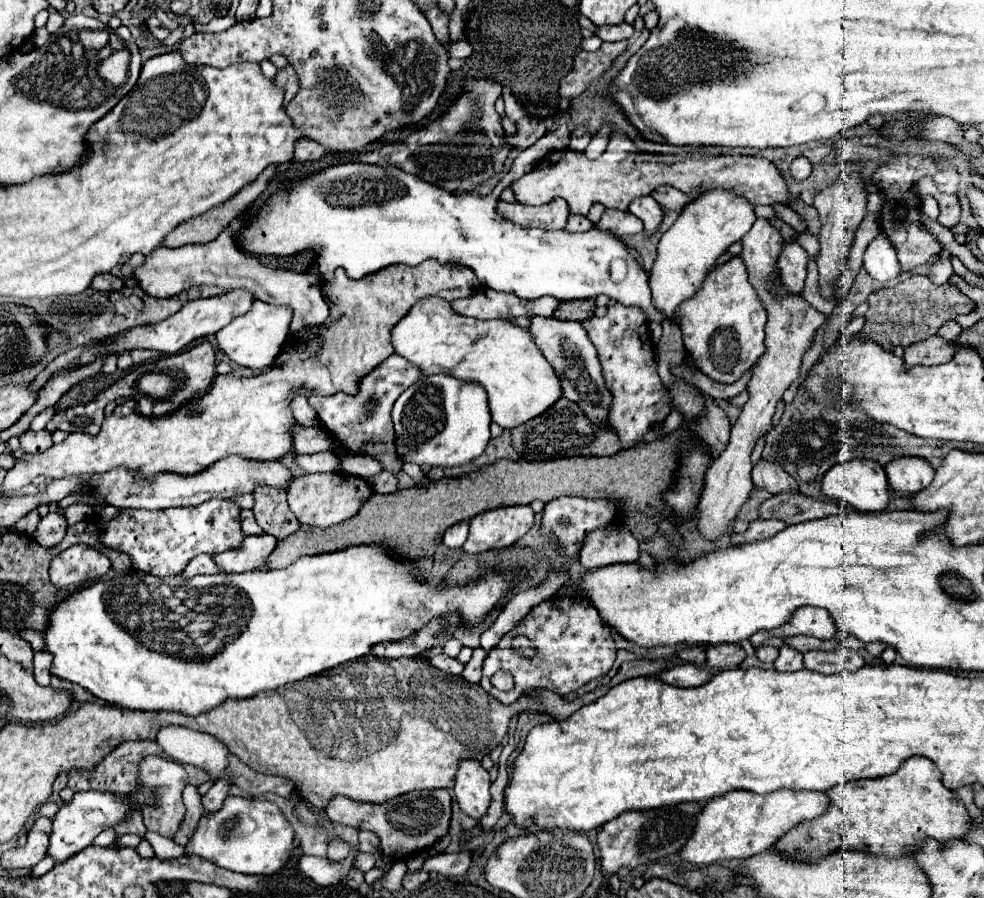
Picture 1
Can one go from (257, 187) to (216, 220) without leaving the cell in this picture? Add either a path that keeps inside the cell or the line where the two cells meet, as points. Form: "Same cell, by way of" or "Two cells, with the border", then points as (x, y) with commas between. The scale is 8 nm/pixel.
Same cell, by way of (236, 205)

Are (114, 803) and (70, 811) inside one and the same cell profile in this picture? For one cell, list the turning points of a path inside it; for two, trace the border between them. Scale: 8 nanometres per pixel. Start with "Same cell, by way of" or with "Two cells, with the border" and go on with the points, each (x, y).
Same cell, by way of (73, 810)

